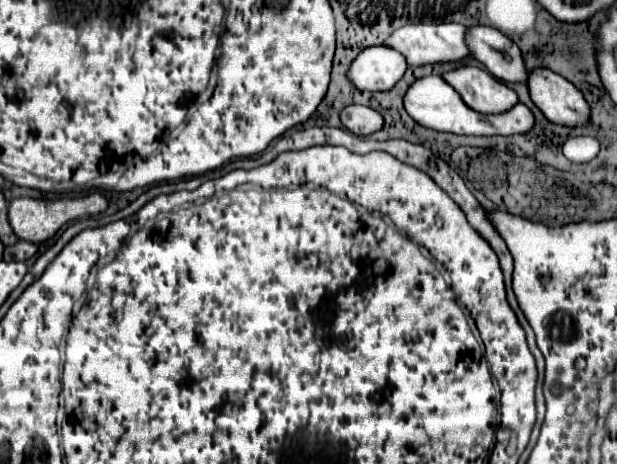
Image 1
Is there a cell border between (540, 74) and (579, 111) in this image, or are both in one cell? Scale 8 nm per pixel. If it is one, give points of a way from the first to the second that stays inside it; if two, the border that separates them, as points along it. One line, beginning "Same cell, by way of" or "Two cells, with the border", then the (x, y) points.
Same cell, by way of (543, 86), (564, 114), (580, 114)

